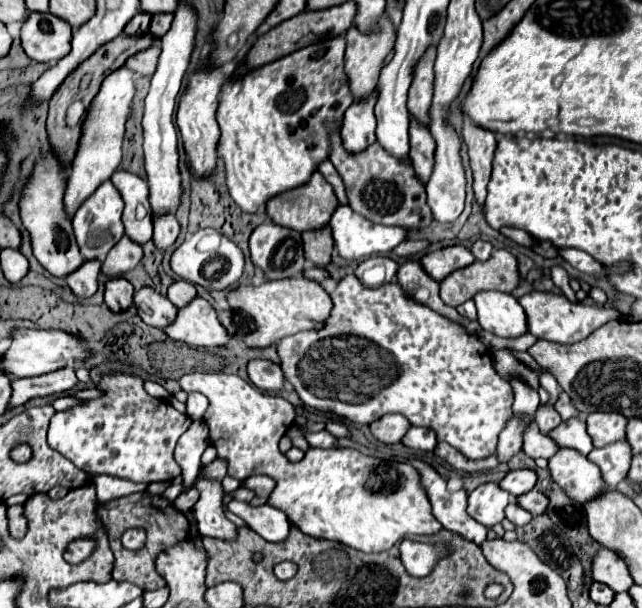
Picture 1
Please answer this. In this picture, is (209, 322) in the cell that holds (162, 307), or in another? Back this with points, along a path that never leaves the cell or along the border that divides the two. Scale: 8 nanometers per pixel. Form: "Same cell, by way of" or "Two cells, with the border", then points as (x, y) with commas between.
Two cells, with the border (164, 330), (167, 327), (169, 327), (169, 325), (172, 325), (173, 321), (176, 321), (178, 309)

